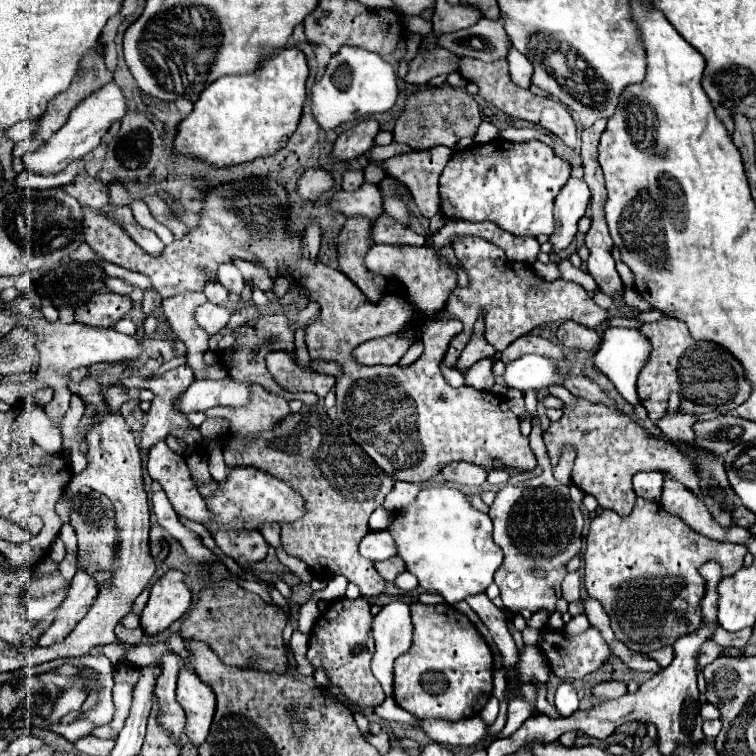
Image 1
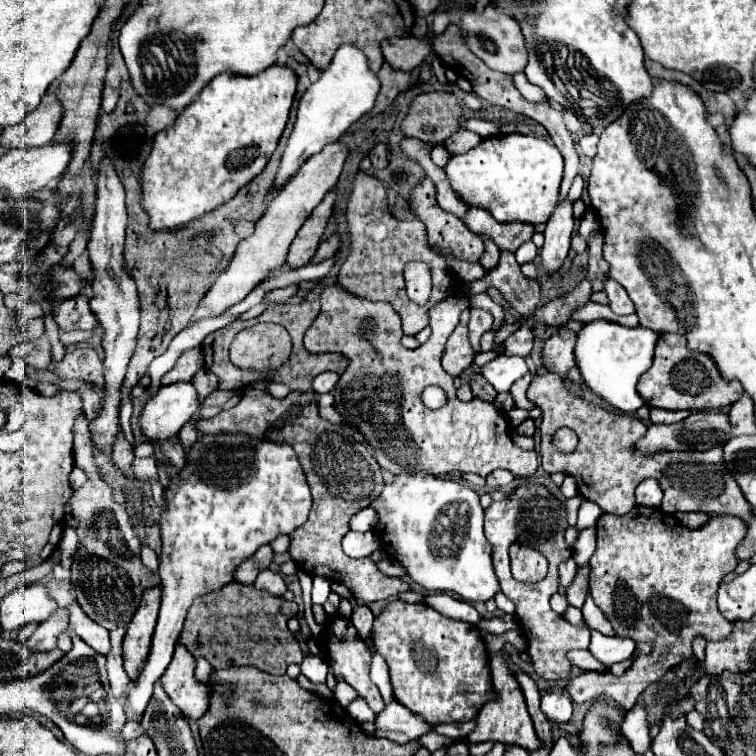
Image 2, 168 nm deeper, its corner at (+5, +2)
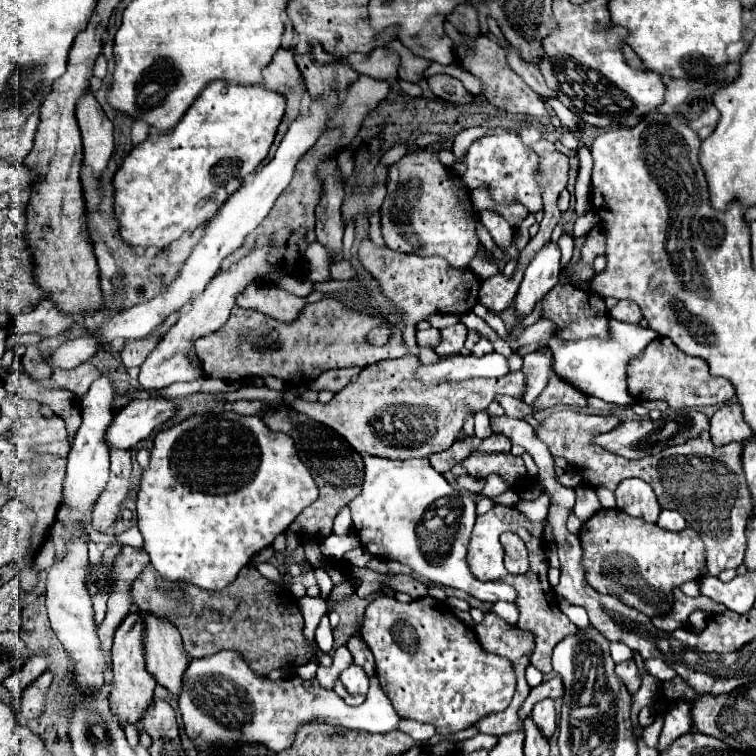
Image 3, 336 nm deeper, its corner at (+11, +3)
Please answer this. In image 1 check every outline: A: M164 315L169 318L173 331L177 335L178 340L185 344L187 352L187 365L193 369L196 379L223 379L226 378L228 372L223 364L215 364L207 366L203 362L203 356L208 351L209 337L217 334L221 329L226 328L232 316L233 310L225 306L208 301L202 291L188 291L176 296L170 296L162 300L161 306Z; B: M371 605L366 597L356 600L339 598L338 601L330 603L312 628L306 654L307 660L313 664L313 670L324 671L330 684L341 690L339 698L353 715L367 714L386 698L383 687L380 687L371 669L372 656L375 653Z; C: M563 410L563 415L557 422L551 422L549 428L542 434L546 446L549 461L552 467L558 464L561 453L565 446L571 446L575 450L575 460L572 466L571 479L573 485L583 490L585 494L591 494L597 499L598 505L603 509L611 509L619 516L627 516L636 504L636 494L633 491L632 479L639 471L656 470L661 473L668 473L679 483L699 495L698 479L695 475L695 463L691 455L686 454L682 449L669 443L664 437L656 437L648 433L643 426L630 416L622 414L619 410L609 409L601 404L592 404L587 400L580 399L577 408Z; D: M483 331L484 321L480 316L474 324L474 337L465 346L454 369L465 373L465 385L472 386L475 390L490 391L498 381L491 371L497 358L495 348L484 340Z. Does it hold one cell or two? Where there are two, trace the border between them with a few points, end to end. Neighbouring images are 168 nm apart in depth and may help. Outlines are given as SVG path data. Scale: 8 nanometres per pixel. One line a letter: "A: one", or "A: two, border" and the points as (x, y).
A: two, border (208, 301), (204, 301), (193, 311), (193, 319), (210, 336)
B: one
C: one
D: two, border (494, 357), (489, 356), (479, 359), (464, 372)

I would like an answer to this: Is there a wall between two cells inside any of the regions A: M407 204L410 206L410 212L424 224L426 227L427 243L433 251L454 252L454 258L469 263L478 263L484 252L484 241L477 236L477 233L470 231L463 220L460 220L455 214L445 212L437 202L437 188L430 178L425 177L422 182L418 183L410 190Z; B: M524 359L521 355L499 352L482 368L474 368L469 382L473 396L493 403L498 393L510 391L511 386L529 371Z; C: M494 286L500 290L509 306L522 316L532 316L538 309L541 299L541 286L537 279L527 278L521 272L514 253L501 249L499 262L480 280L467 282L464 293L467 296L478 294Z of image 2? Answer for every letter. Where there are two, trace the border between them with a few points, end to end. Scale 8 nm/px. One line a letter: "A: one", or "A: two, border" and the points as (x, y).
A: one
B: two, border (479, 369), (478, 372), (499, 392)
C: one

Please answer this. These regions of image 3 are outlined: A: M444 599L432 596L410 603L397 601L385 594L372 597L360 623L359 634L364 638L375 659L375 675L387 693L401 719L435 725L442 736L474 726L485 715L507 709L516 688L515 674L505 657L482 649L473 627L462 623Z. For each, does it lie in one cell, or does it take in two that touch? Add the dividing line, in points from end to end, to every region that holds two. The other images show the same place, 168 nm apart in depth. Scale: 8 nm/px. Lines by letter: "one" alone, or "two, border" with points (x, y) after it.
A: one

